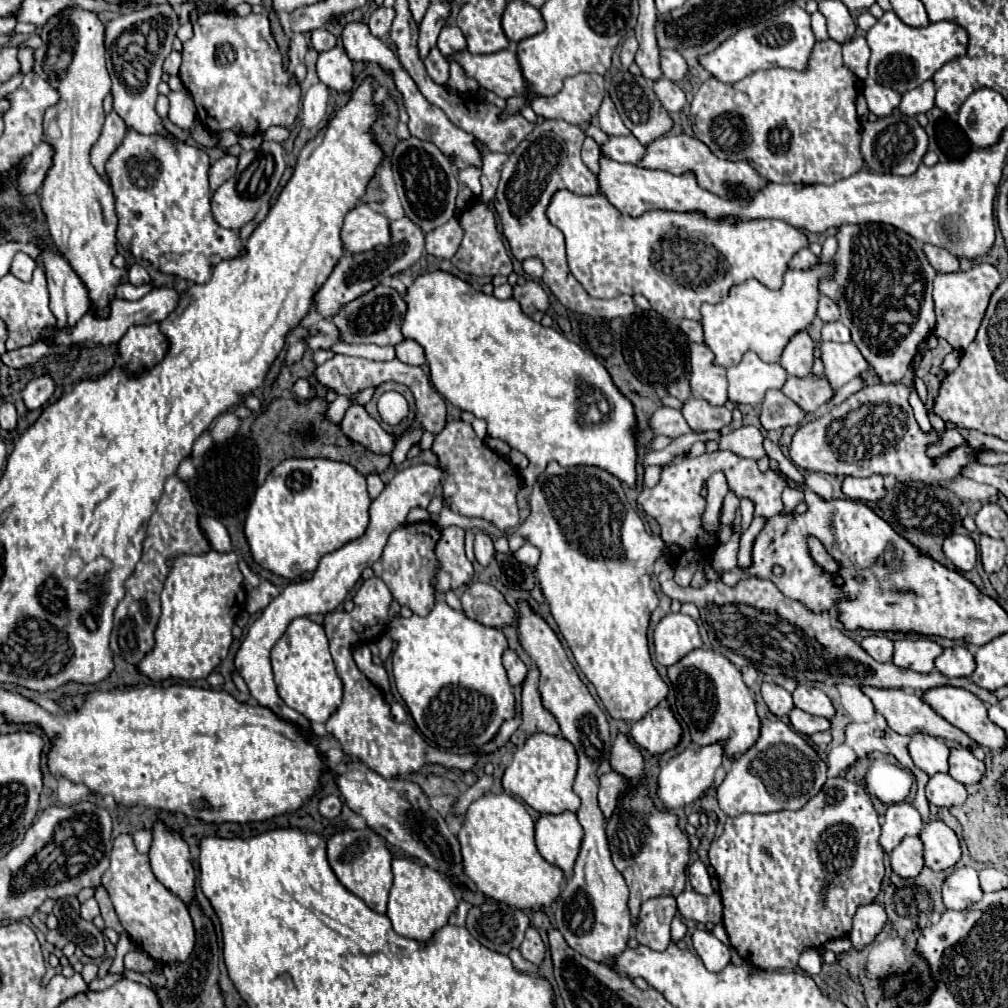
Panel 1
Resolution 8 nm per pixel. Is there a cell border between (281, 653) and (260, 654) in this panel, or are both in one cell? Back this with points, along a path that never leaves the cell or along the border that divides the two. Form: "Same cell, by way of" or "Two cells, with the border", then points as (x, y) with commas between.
Two cells, with the border (308, 616), (298, 617), (288, 625), (283, 637), (271, 651), (271, 666), (278, 693), (284, 700), (284, 703), (304, 715), (311, 722)

